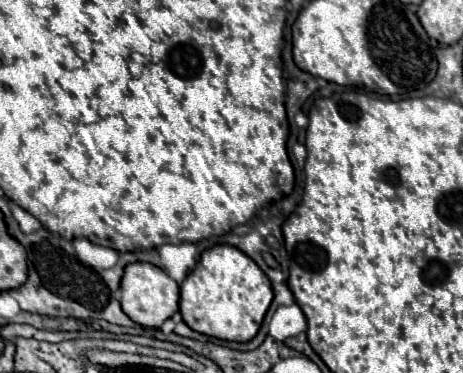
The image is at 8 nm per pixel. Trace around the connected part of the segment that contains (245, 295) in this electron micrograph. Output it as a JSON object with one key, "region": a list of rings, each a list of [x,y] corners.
{"region":[[[218,244],[202,252],[200,262],[180,284],[180,314],[184,322],[200,334],[248,342],[256,336],[272,298],[270,280],[260,272],[258,264],[236,246]]]}

